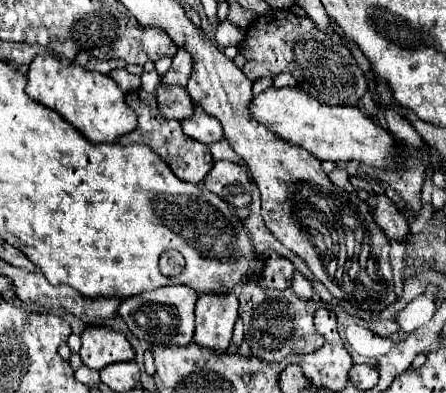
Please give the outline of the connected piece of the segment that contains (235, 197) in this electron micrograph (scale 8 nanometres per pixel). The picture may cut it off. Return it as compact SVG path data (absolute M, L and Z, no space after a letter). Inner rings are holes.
M217 160L205 176L203 186L213 194L223 196L229 206L243 208L251 202L251 184L247 172L239 164Z

